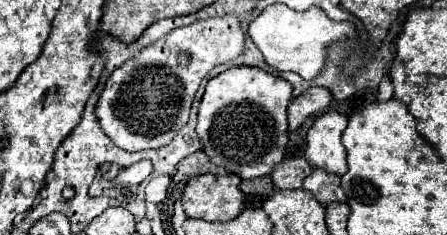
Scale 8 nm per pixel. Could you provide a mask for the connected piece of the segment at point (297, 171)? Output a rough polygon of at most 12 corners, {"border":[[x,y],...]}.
{"border":[[283,159],[271,173],[277,189],[299,189],[313,167]]}

